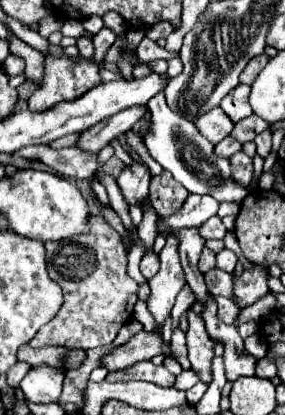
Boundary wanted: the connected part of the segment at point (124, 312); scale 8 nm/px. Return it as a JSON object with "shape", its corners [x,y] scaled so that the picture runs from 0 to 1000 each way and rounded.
{"shape":[[[319,523],[305,566],[172,581],[158,586],[158,600],[172,667],[221,696],[228,730],[207,754],[137,793],[102,831],[207,831],[298,846],[347,831],[389,831],[418,793],[460,769],[467,735],[481,730],[481,682],[446,663],[446,605],[432,600],[411,557],[361,523]]]}

